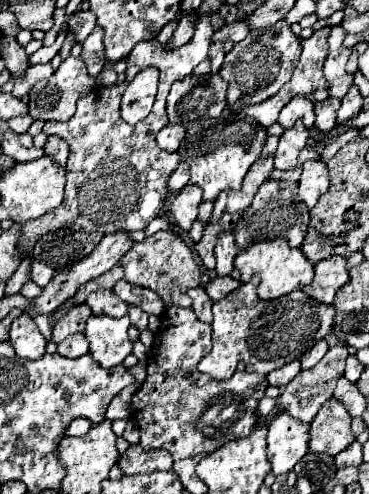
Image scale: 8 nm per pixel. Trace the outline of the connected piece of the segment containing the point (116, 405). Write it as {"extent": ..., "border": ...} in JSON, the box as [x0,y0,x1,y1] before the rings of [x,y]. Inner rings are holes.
{"extent":[105,384,137,420],"border":[[[133,384],[127,386],[125,390],[121,390],[121,392],[111,400],[111,404],[109,404],[107,412],[105,412],[105,418],[107,418],[107,420],[127,418],[127,416],[129,416],[129,408],[131,408],[131,396],[135,394],[135,390],[137,390],[137,388],[133,388]]]}

